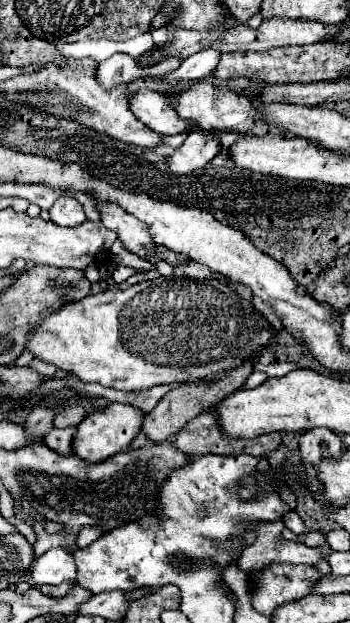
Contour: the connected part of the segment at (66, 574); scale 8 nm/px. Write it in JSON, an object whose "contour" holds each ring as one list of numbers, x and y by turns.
{"contour":[[59,548,47,550,33,564,33,582,39,586,75,582,75,576,77,576,77,570,75,570,73,556]]}

